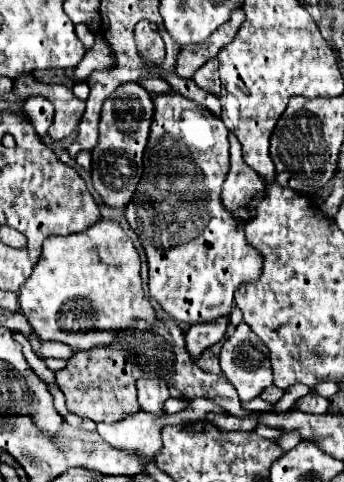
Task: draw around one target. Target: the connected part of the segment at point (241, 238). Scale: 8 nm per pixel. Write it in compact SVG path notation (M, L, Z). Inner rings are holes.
M169 92L169 94L151 94L155 100L155 120L151 124L151 136L149 136L149 144L147 144L147 156L145 156L145 172L141 176L141 182L137 186L135 196L131 198L131 202L125 208L125 216L129 226L137 232L145 254L147 254L147 262L149 262L149 294L153 300L159 302L159 306L177 322L183 324L199 324L199 322L213 322L219 318L227 318L231 314L233 308L233 294L239 286L243 284L251 284L255 280L259 280L261 272L263 272L263 256L257 248L253 248L247 238L245 238L245 224L239 222L221 202L221 186L223 180L227 178L229 172L229 140L227 134L229 130L225 128L223 120L213 116L207 108L203 108L201 104L195 104L191 100L187 100L185 96L181 96L179 92Z

